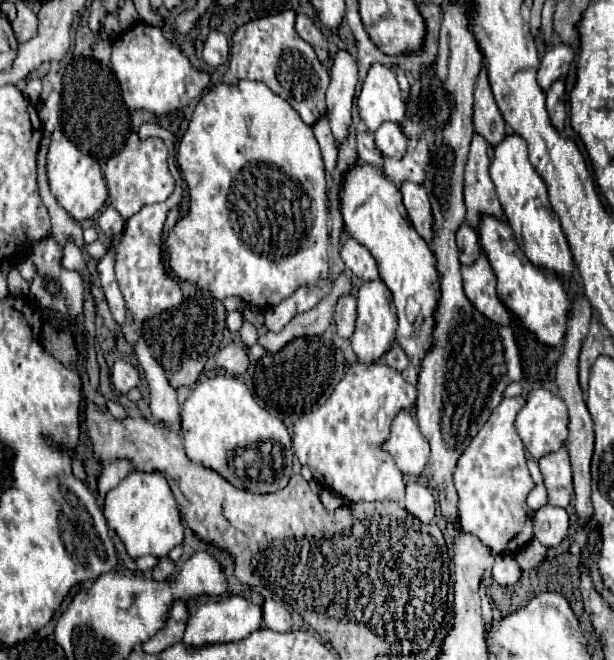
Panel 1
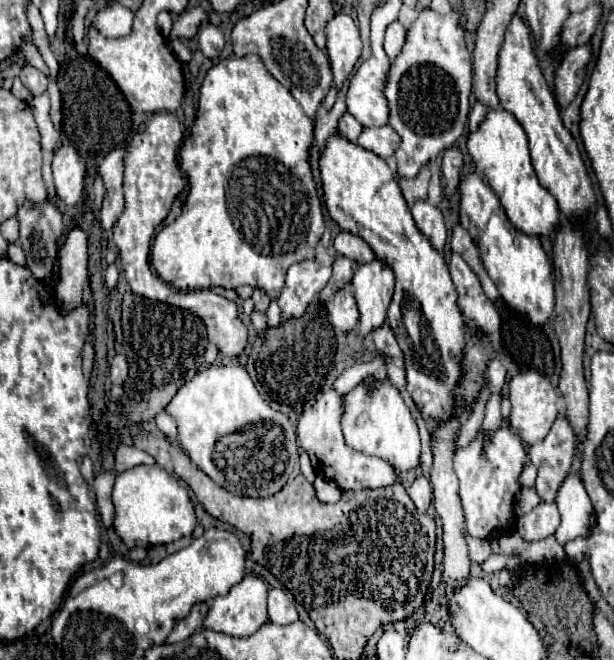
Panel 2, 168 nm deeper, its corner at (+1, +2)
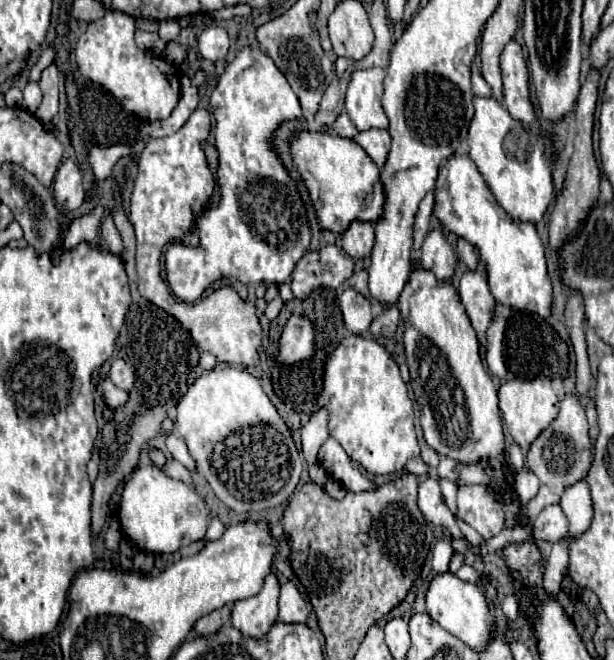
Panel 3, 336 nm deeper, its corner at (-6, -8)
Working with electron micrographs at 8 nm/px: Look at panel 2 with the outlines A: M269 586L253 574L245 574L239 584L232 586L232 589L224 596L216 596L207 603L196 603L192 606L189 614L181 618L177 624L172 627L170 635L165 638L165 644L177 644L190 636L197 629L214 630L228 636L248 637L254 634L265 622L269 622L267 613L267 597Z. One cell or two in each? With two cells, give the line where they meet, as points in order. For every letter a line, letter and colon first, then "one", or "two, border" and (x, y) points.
A: two, border (210, 602), (200, 623), (201, 628)

